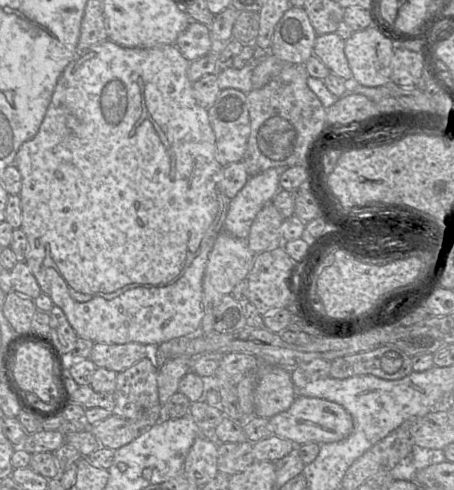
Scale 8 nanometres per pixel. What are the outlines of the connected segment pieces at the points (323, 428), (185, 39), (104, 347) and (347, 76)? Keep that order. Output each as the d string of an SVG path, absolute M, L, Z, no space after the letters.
M299 394L291 407L269 419L274 435L291 440L296 446L316 442L325 444L346 438L353 430L353 419L341 405L322 398Z
M191 22L176 40L176 47L189 61L205 56L211 47L210 27L198 22Z
M94 343L90 359L99 368L120 373L149 356L152 356L152 348L140 343Z
M337 33L316 37L313 55L318 57L330 70L345 81L352 83L352 72L344 53L345 40Z

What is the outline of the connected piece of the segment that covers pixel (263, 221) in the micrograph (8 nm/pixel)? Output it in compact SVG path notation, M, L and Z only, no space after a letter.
M272 202L258 213L247 237L248 246L255 255L283 245L281 225L284 220Z

